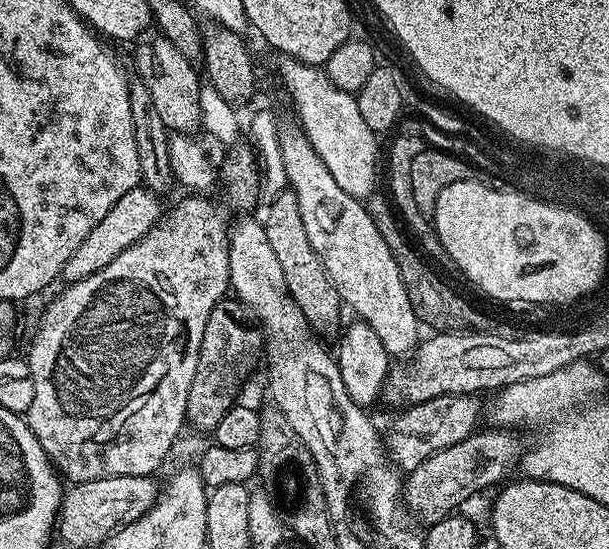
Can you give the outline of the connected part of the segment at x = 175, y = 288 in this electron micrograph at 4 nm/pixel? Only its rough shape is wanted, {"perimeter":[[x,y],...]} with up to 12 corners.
{"perimeter":[[186,195],[68,285],[27,359],[73,484],[187,424],[229,229]]}

